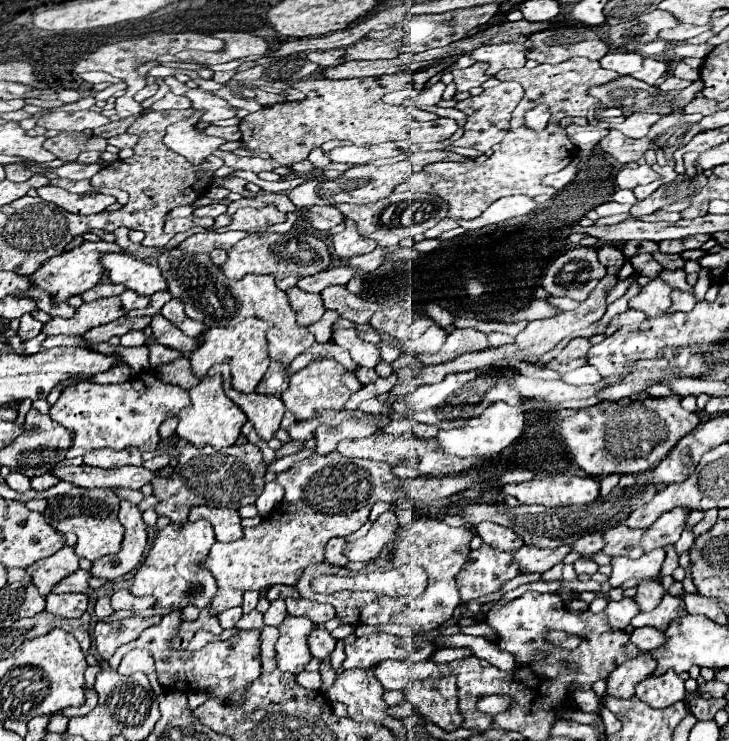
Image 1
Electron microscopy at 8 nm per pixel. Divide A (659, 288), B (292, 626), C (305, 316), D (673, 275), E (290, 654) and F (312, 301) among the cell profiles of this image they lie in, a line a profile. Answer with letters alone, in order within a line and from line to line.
A
B E
C F
D

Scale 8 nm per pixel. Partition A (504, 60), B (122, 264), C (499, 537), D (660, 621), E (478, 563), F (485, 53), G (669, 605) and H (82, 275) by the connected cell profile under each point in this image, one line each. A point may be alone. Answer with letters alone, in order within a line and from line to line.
A F
B
C
D G
E
H

